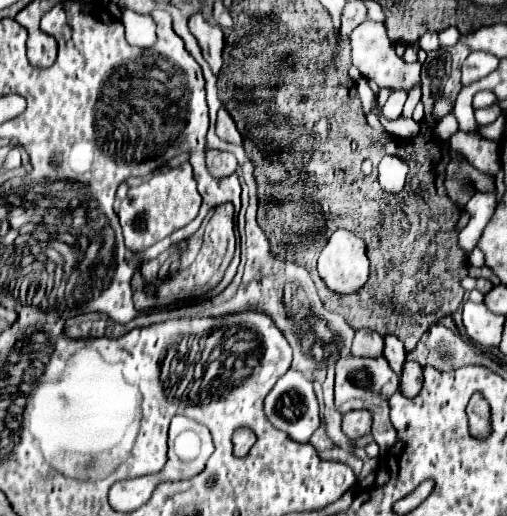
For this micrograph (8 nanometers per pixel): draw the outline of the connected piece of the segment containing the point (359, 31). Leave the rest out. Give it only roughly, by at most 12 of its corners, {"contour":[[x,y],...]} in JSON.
{"contour":[[382,22],[354,28],[352,64],[376,84],[410,92],[420,62],[396,56]]}

